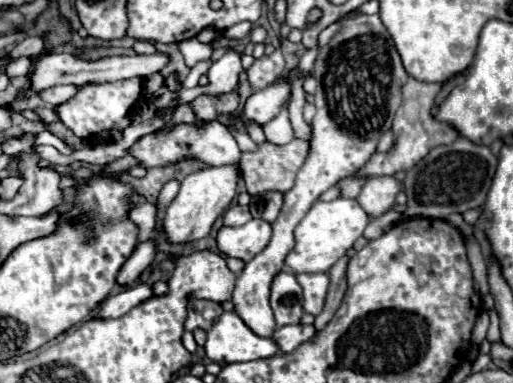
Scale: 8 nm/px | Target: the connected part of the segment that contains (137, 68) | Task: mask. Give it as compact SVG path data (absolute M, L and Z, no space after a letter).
M69 52L61 54L43 54L31 62L31 84L25 88L25 96L37 96L39 92L59 86L59 84L107 84L123 78L145 78L153 72L159 72L167 64L167 56L163 54L153 54L153 56L115 56L115 58L99 58L99 60L87 60L87 58L77 58Z

